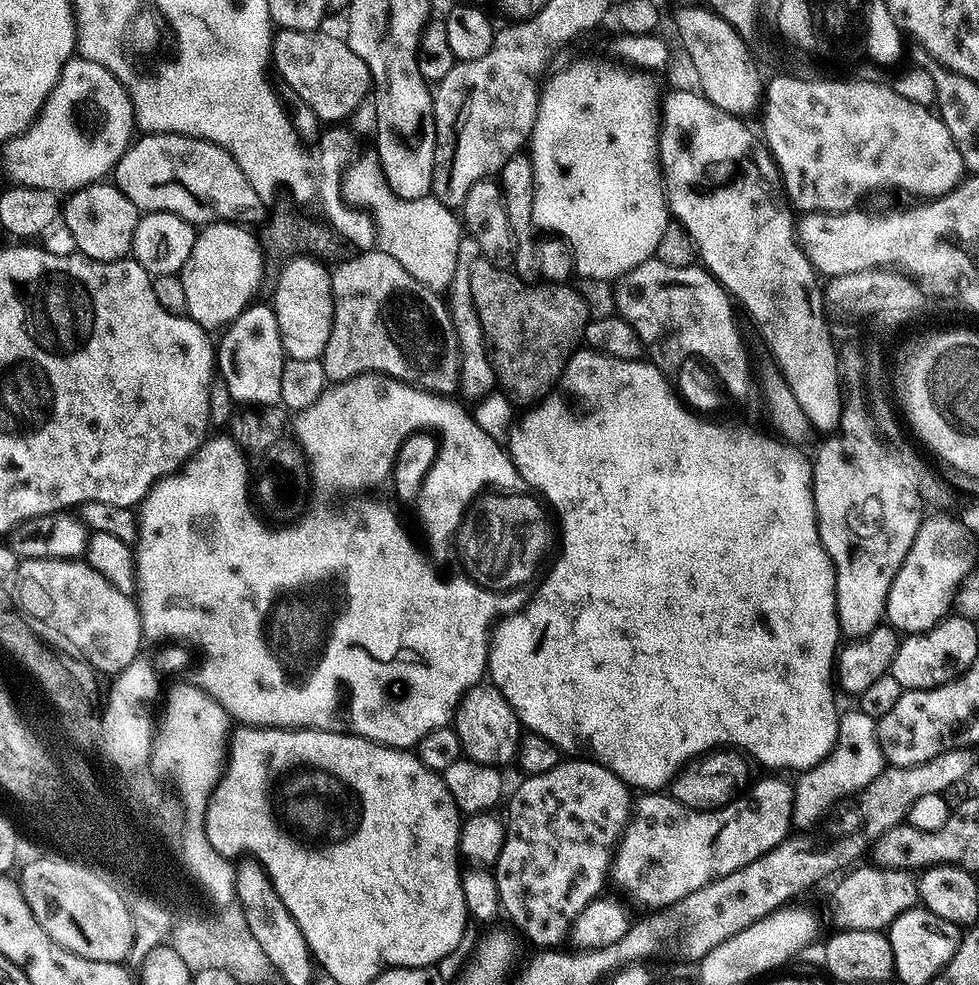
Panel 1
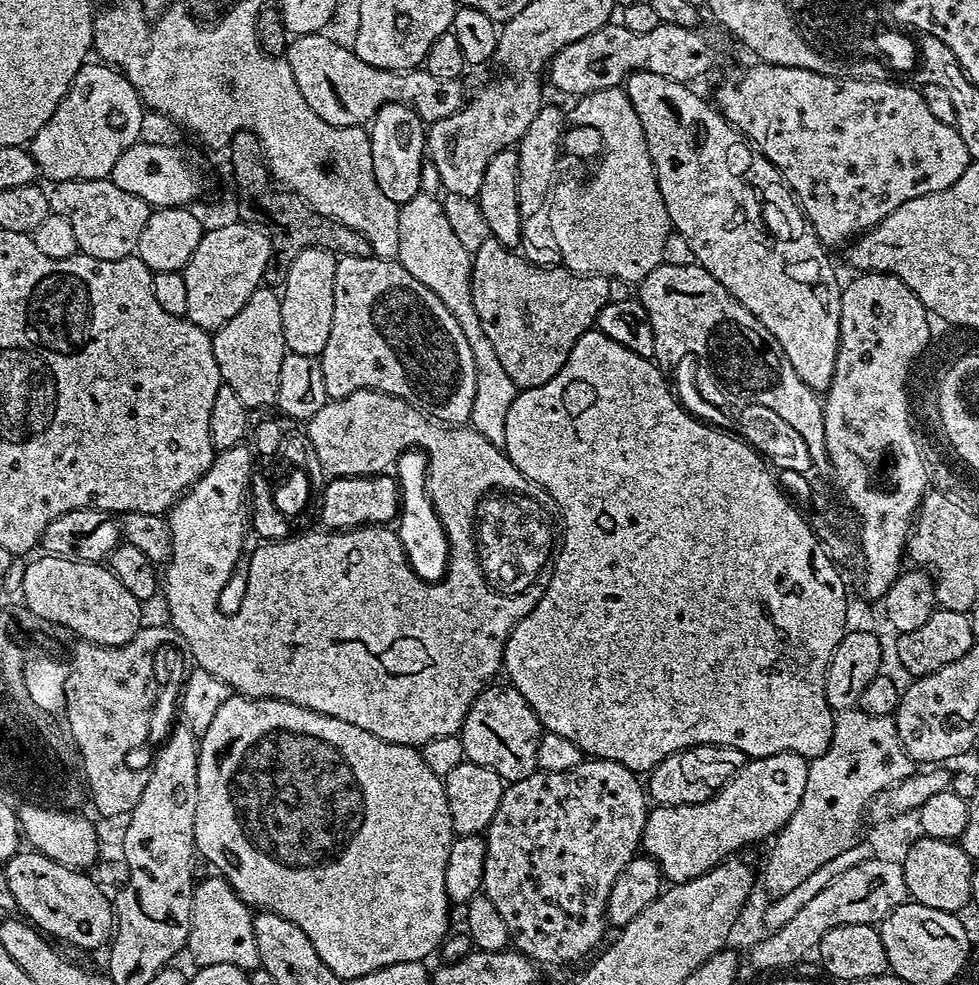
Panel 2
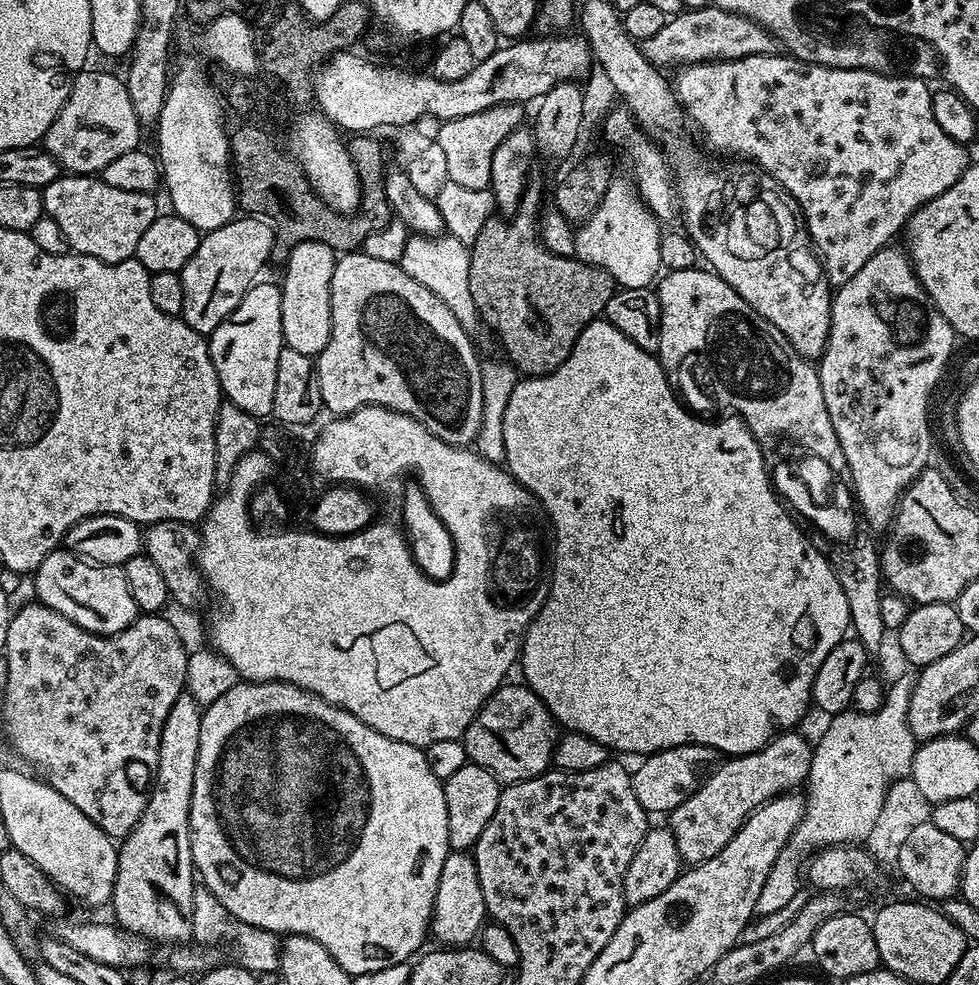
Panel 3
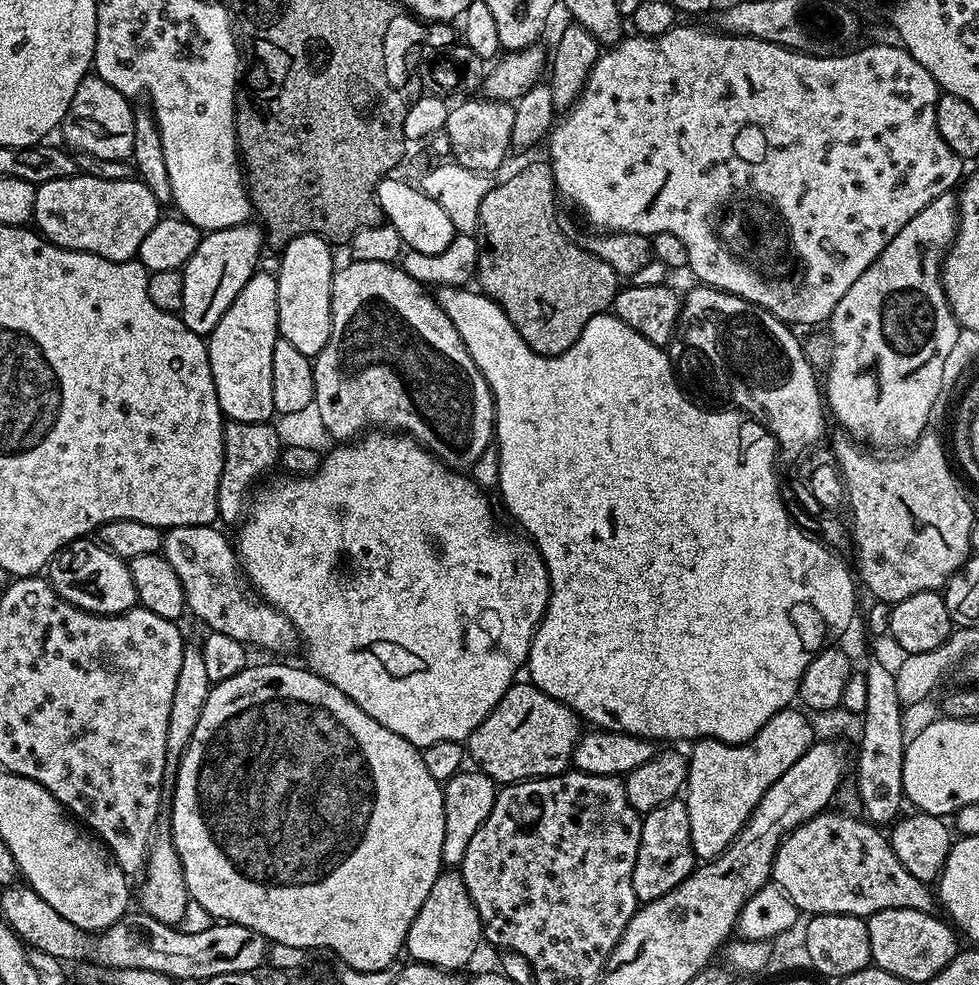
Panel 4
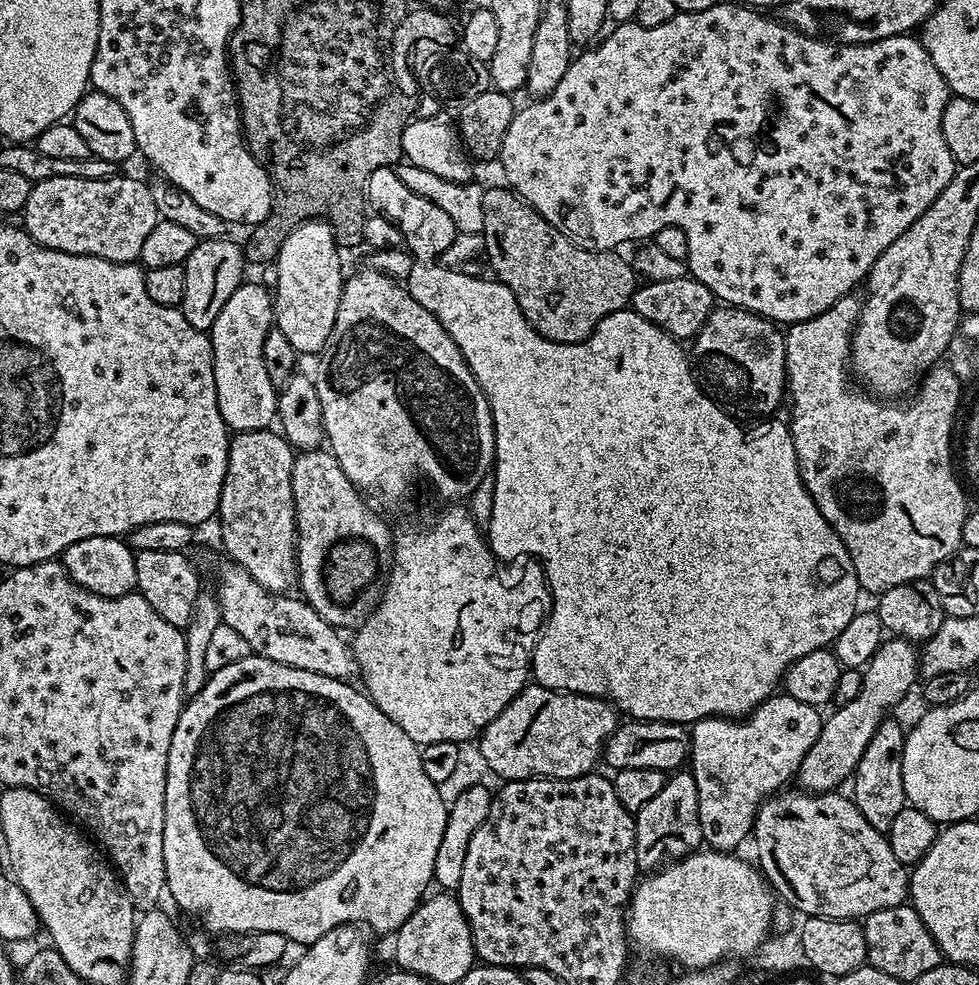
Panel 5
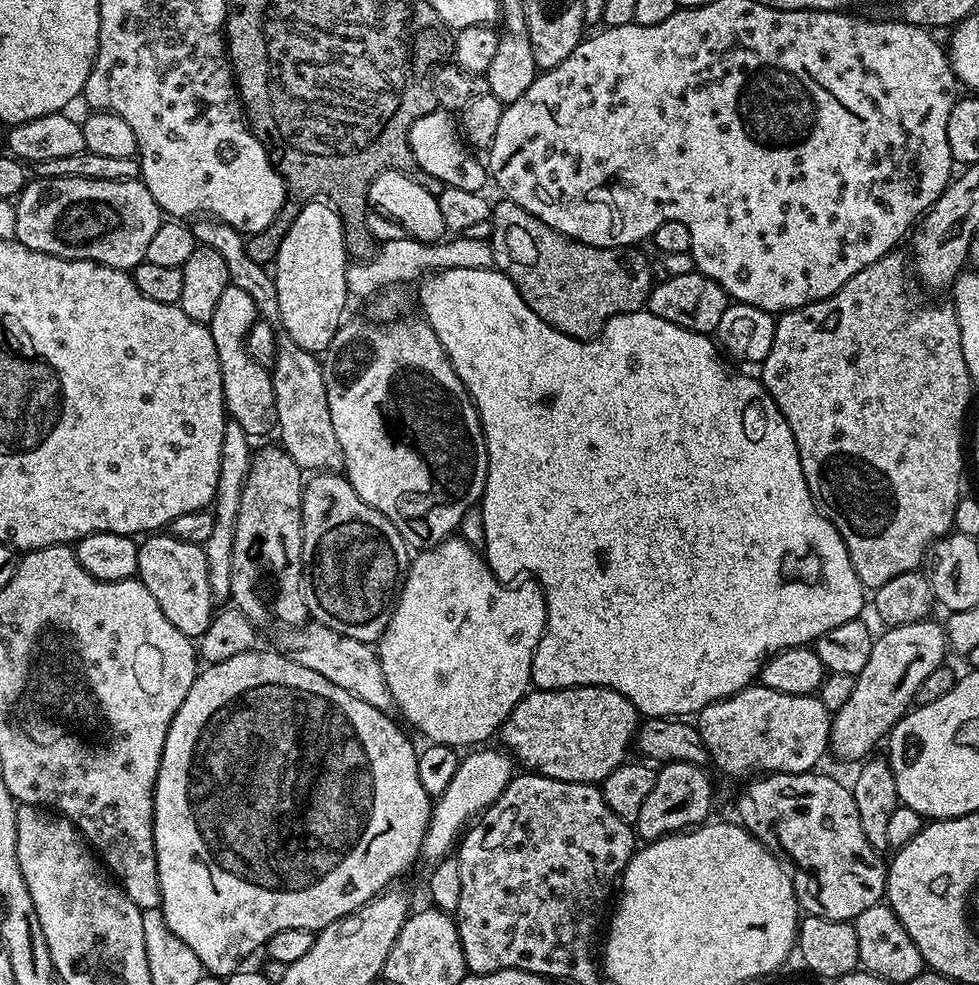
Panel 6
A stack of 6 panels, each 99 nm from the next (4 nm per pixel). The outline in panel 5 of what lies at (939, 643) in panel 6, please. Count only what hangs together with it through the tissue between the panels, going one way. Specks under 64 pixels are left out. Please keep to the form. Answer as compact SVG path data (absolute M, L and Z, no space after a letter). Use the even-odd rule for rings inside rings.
M899 638L885 639L880 645L880 649L872 656L867 666L863 669L864 681L862 682L862 690L858 690L858 698L854 698L854 702L846 702L839 705L835 710L837 712L827 713L826 719L821 723L820 733L814 742L814 746L810 746L810 750L806 750L806 758L802 758L800 770L796 773L794 780L805 793L815 794L818 792L834 792L841 786L840 783L844 779L847 781L853 775L858 766L858 762L862 758L862 754L866 751L866 745L870 743L870 738L874 738L874 730L878 730L878 726L889 715L888 712L918 681L918 648L911 640L901 640Z

